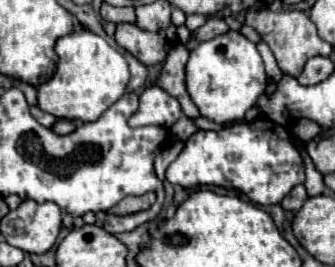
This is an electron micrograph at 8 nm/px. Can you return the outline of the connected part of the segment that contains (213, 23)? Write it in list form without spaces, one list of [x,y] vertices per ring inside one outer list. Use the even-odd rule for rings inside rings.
[[[208,17],[208,21],[200,29],[196,29],[192,33],[192,39],[188,41],[188,49],[196,49],[202,41],[214,39],[216,35],[222,35],[226,31],[228,31],[228,25],[224,23],[224,19],[220,19],[220,17]]]

